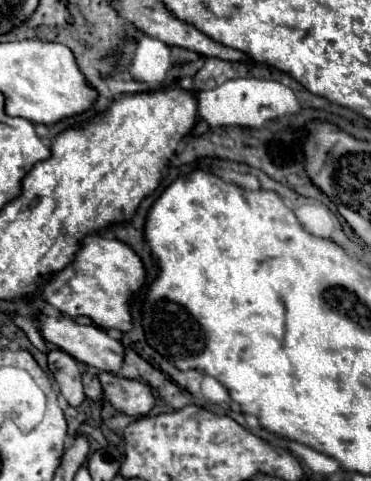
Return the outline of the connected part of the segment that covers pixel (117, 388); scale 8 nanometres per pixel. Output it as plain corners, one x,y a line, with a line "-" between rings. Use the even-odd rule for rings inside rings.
107,371
99,373
99,381
109,403
127,415
147,415
155,403
151,389
141,381
125,379

